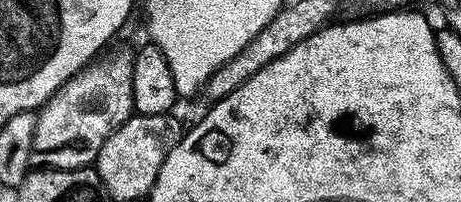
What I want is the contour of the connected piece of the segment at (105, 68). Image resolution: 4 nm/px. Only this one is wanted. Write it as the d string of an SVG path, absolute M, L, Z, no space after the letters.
M130 49L110 50L73 75L38 111L31 149L32 167L45 170L90 167L98 159L105 140L133 117L134 53Z

